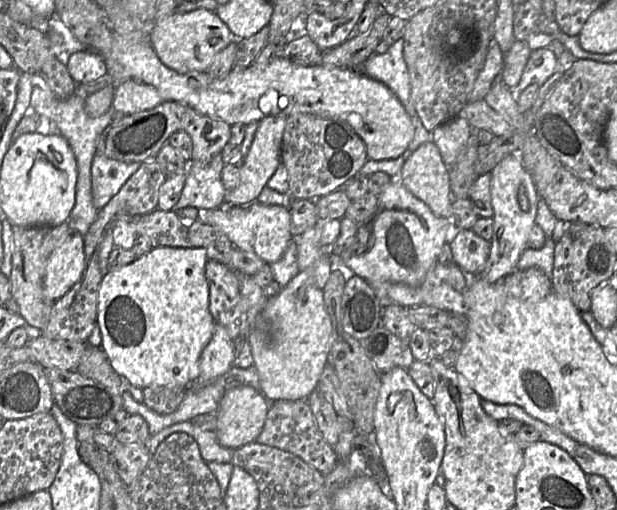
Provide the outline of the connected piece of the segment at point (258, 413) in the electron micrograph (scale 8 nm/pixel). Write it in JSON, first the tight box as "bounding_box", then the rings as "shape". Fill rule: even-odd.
{"bounding_box":[215,386,270,449],"shape":[[[238,386],[226,391],[216,412],[215,432],[219,443],[238,449],[256,442],[264,426],[270,402],[261,391]]]}

